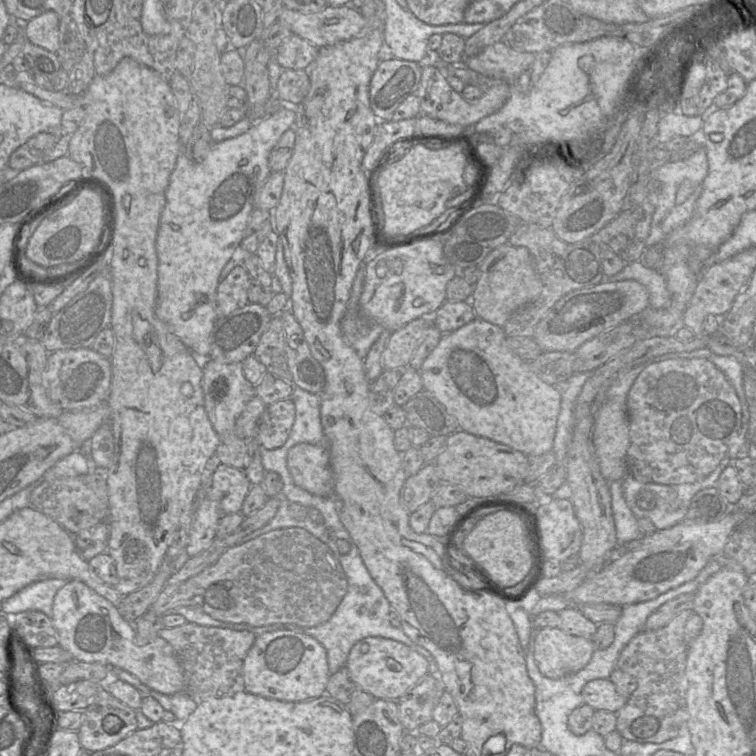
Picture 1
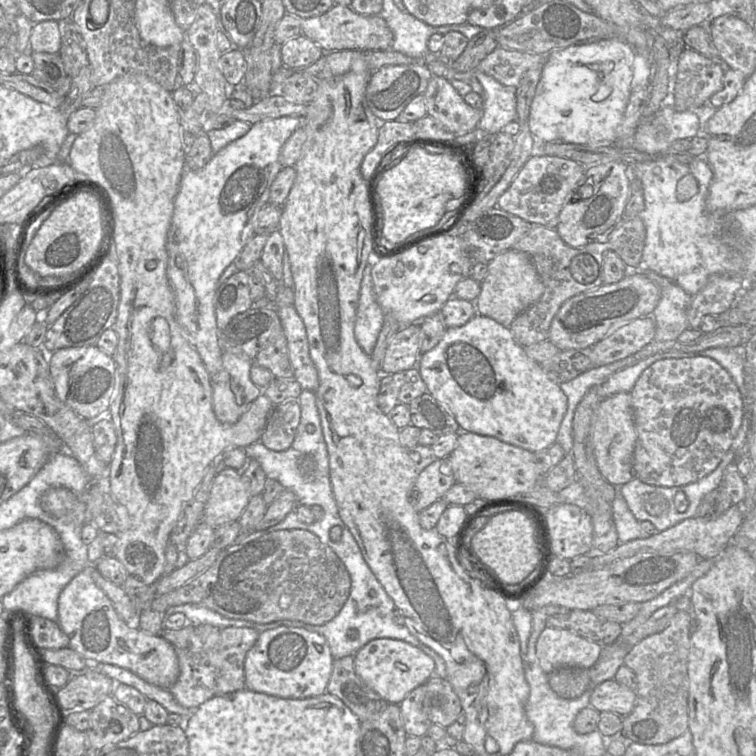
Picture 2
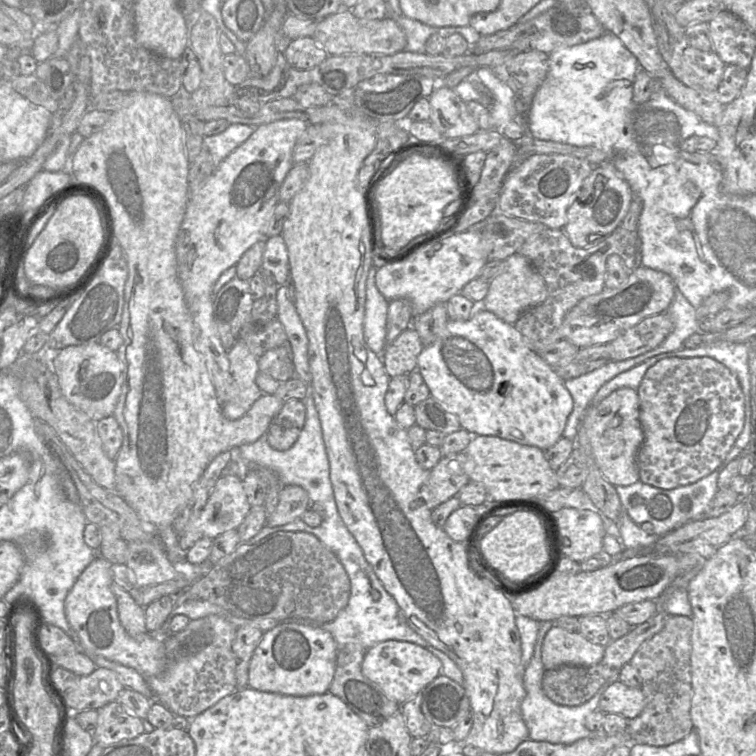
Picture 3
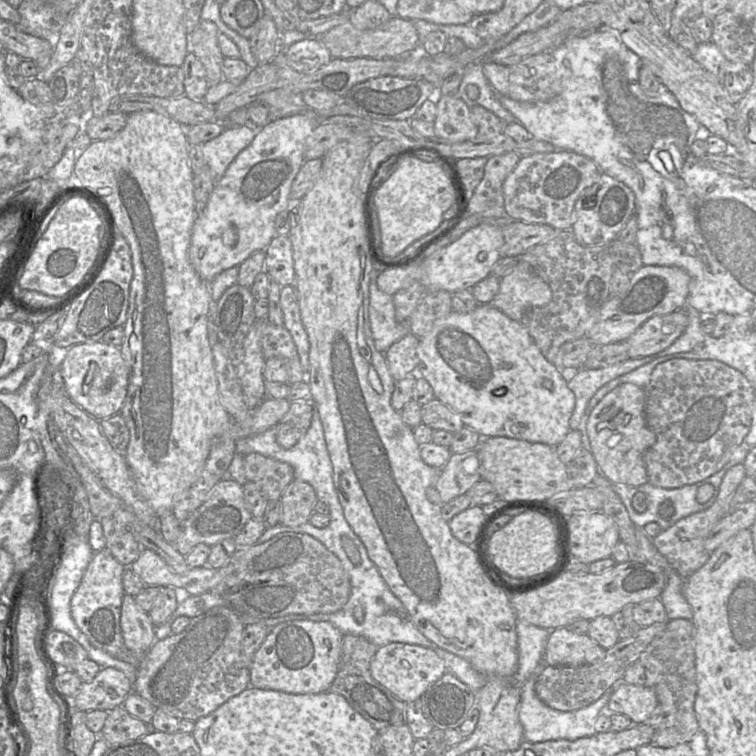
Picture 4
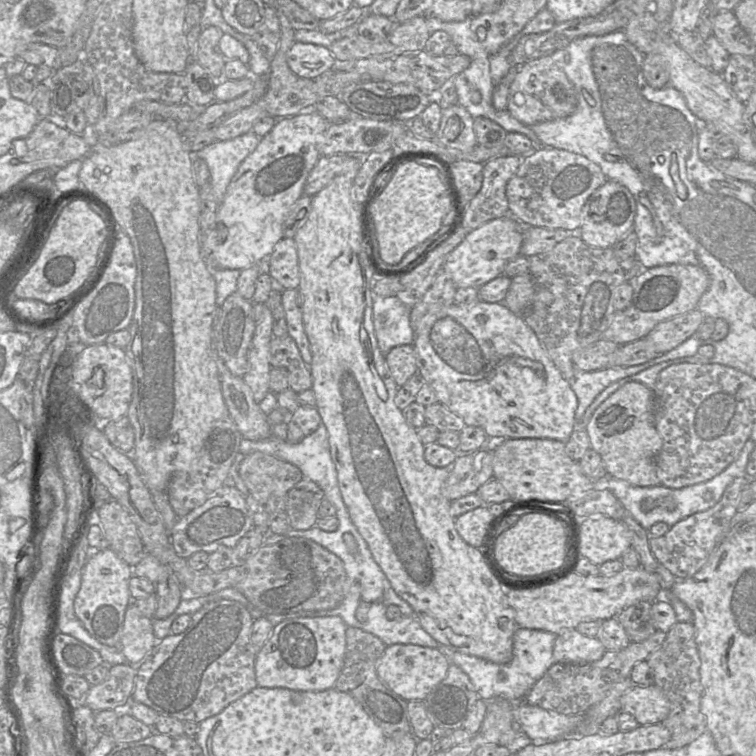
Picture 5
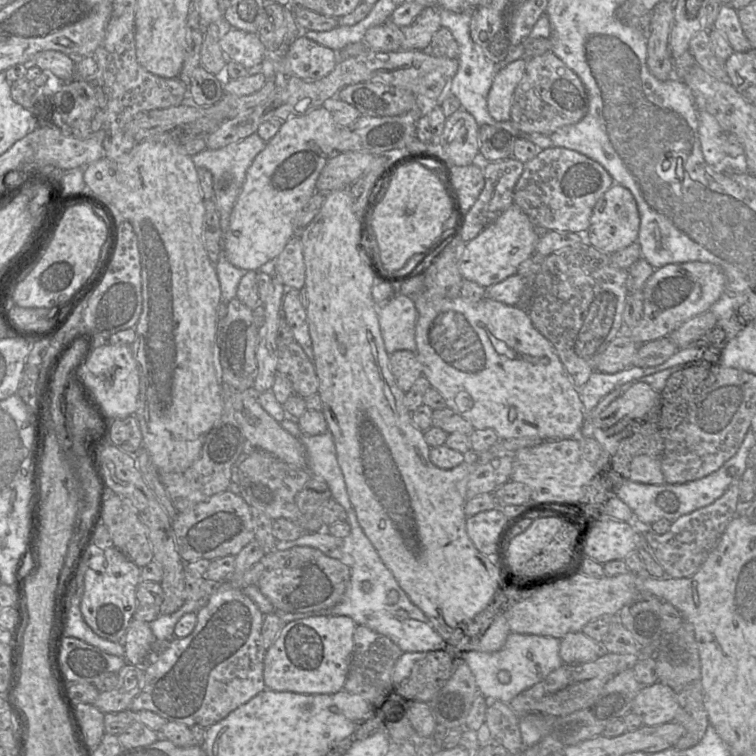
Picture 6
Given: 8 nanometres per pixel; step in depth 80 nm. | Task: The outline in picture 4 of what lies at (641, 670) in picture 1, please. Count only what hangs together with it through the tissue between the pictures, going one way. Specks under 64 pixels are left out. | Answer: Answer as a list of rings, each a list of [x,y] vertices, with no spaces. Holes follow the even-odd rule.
[[[684,618],[669,620],[666,629],[651,641],[638,661],[645,668],[644,686],[651,688],[658,699],[654,712],[644,722],[654,729],[650,744],[669,748],[690,741],[700,730],[694,709],[697,684],[692,621]]]

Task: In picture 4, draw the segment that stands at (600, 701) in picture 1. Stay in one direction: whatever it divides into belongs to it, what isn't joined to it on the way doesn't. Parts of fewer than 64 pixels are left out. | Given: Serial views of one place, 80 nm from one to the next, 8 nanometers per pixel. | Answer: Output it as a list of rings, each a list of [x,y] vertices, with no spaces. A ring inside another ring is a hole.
[[[621,681],[611,694],[606,711],[627,716],[633,724],[644,723],[657,707],[656,693],[647,686]]]

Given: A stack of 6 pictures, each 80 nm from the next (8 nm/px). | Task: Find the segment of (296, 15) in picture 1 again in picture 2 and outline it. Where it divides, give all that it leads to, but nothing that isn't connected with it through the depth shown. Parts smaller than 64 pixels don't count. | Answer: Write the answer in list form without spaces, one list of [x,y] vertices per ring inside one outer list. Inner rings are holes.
[[[334,5],[326,13],[302,19],[302,35],[316,43],[324,53],[342,50],[386,51],[391,49],[393,34],[380,15],[356,13],[350,6]]]

